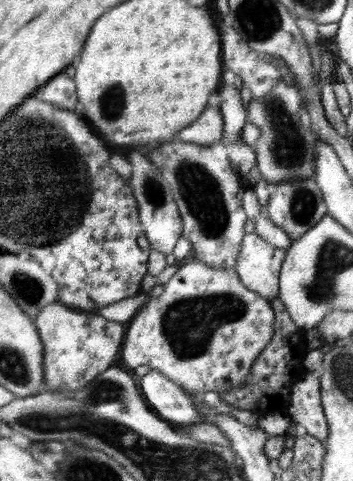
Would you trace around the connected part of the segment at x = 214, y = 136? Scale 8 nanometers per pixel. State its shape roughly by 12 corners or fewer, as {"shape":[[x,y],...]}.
{"shape":[[209,105],[177,133],[185,143],[209,146],[221,141],[223,116]]}

